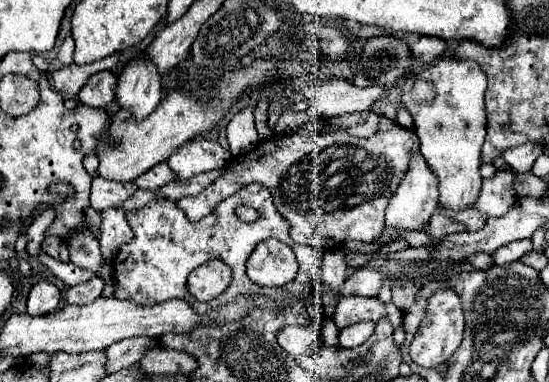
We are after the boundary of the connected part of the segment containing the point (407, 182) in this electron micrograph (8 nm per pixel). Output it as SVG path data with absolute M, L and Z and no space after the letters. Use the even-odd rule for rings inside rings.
M415 153L411 157L411 169L409 169L409 173L401 181L401 185L395 191L395 195L389 199L389 205L387 205L387 211L385 211L383 239L375 239L373 243L369 243L371 253L375 253L375 251L383 249L385 245L391 245L393 241L397 241L399 239L397 231L421 231L427 225L427 221L431 219L431 215L435 213L435 209L437 209L437 197L439 197L437 177L427 167L427 163L421 157L421 153Z

